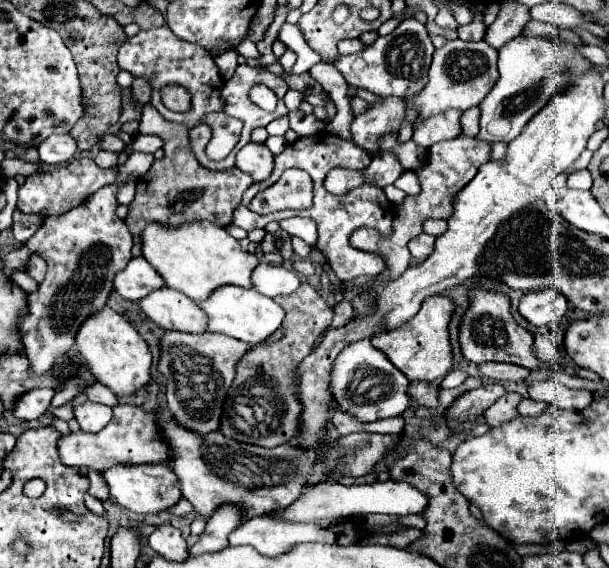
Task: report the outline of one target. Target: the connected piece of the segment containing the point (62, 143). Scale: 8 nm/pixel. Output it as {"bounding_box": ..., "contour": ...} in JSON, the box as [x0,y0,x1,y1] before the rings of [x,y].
{"bounding_box":[37,134,77,164],"contour":[[[53,134],[45,142],[41,142],[41,146],[37,150],[39,150],[39,158],[43,162],[47,162],[47,164],[65,164],[77,154],[77,142],[69,134],[67,136]]]}

